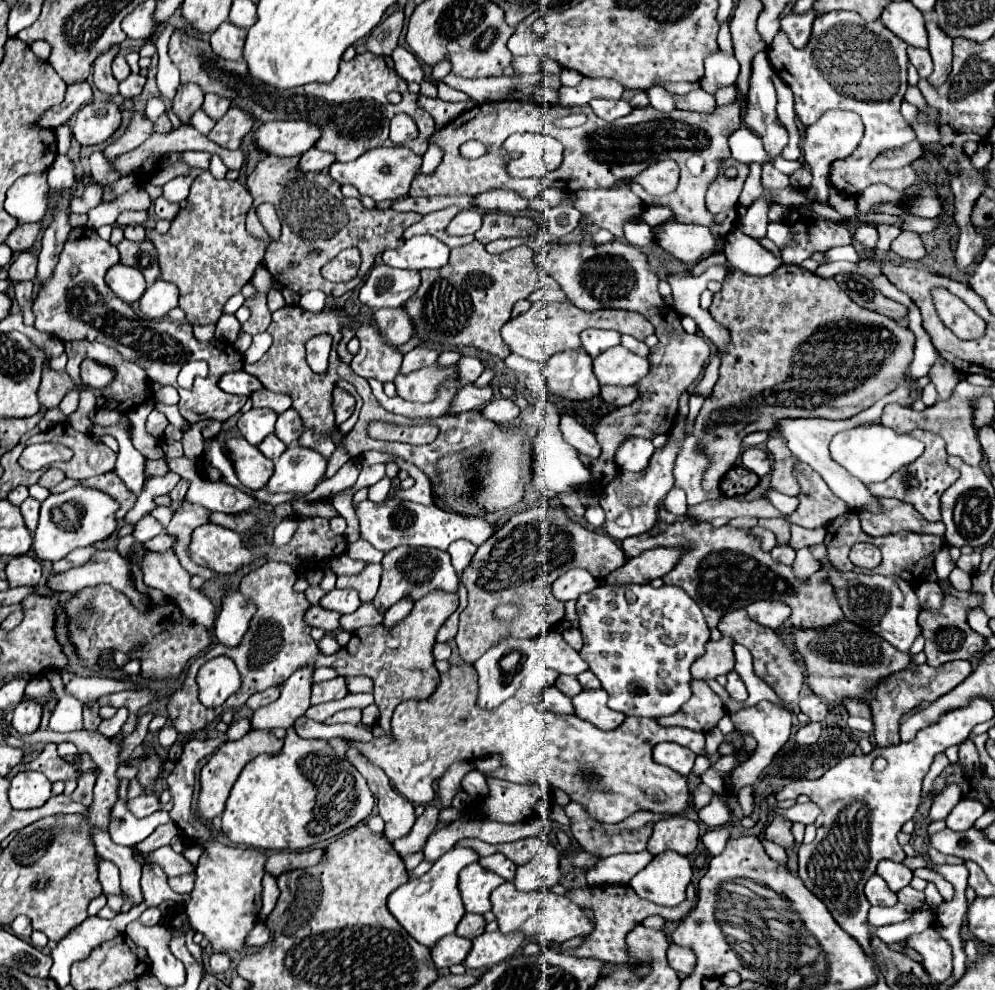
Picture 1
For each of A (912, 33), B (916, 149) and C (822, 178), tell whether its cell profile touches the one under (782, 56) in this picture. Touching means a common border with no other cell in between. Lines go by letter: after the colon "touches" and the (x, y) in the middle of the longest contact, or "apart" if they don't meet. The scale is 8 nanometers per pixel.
A: touches (892, 32)
B: touches (890, 150)
C: touches (860, 138)

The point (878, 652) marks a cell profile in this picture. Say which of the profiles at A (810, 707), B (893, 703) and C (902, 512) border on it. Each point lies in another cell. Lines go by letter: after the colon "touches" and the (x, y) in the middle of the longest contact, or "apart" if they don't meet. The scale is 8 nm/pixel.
A: touches (820, 696)
B: touches (892, 674)
C: apart

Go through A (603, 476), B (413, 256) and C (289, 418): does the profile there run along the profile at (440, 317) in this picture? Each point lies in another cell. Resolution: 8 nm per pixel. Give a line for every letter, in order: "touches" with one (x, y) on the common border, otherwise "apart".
A: touches (539, 267)
B: touches (439, 267)
C: apart

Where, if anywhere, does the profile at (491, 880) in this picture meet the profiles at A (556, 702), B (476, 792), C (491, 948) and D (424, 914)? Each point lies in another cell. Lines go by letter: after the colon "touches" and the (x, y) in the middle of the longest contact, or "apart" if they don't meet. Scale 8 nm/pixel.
A: apart
B: apart
C: apart
D: touches (458, 888)

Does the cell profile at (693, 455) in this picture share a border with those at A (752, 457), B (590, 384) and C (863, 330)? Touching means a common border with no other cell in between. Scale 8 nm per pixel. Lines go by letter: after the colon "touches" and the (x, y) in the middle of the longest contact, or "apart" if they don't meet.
A: apart
B: apart
C: touches (705, 467)

